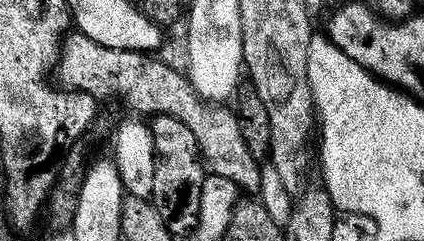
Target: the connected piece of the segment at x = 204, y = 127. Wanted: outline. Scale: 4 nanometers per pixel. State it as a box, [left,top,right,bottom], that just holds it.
[57,32,261,191]

